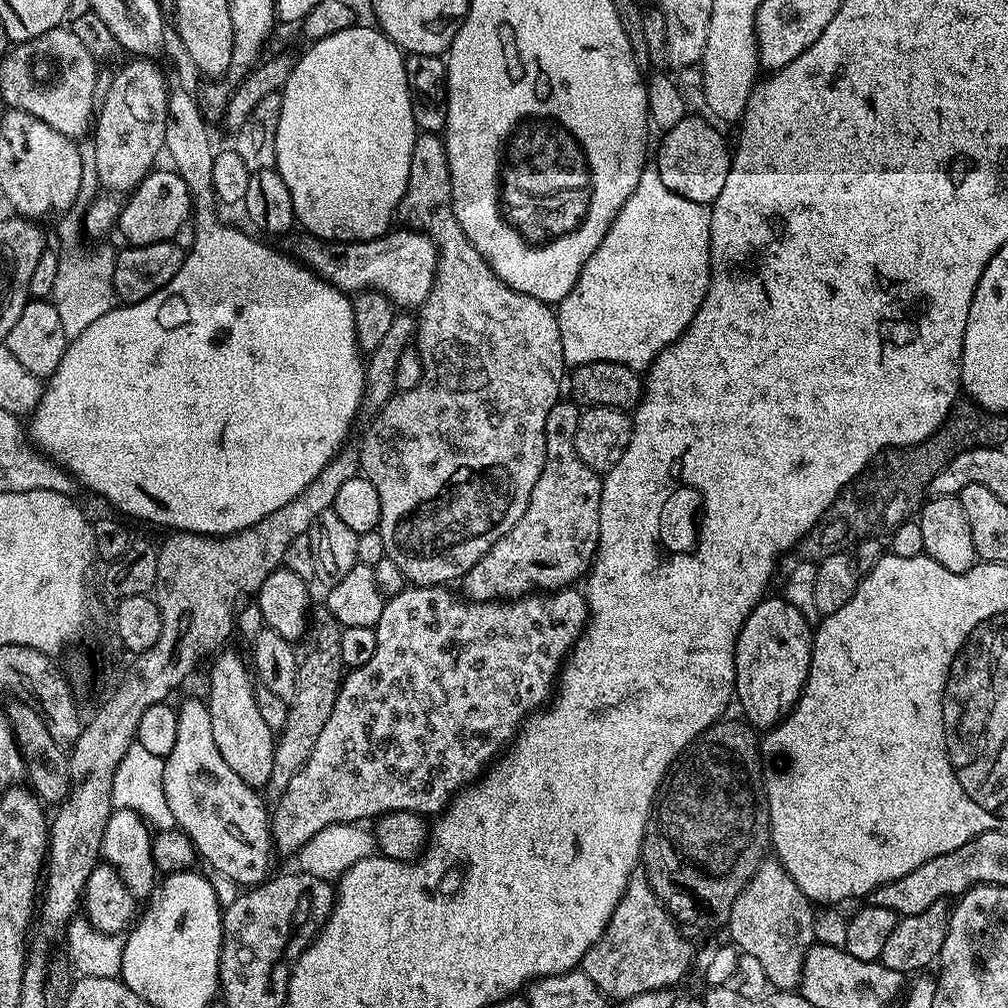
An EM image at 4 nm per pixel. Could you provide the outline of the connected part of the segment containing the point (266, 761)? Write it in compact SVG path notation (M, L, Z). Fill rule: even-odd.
M224 651L215 653L216 661L208 672L206 703L210 714L210 726L214 729L214 746L218 746L223 760L230 766L230 770L234 770L234 774L238 774L238 778L242 778L242 782L260 790L270 778L278 740L274 731L262 718L262 710L256 701L258 688L245 657L243 660L236 652Z

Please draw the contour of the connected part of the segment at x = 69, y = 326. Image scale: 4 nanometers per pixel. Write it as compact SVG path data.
M100 248L97 252L76 252L73 256L64 256L58 266L58 278L54 282L50 302L62 318L62 330L68 337L82 334L90 322L98 322L102 314L117 307L118 297L114 290L114 266L116 252L113 249Z

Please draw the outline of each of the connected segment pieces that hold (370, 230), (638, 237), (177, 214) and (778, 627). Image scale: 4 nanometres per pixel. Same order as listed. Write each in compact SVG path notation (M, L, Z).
M351 26L337 33L323 37L311 45L309 52L301 60L297 59L292 65L292 72L282 89L282 114L278 118L278 138L276 139L276 171L282 182L290 189L290 198L294 202L294 214L299 227L308 231L309 237L325 242L343 242L355 244L357 240L376 240L393 227L402 194L406 194L406 182L410 178L410 154L414 150L414 142L418 129L414 122L412 106L414 93L408 86L405 53L396 47L393 40L388 39L379 27L358 28Z
M655 166L645 167L638 186L634 186L634 194L626 198L598 250L594 250L584 264L578 282L555 309L565 365L610 362L637 370L651 368L661 352L690 326L708 293L711 217L709 205L690 202L690 198L674 194L674 190L662 182L662 174L658 174Z
M152 170L136 188L131 190L127 200L120 209L118 232L128 239L132 246L146 246L157 244L163 240L169 242L177 239L180 227L189 223L192 212L192 195L188 189L188 183L181 178L175 170L158 172Z
M769 595L761 600L758 607L746 618L736 643L736 690L735 699L740 700L740 708L744 711L743 719L753 729L771 730L791 712L800 701L804 692L804 683L808 681L808 671L812 661L813 625L797 608L779 595Z

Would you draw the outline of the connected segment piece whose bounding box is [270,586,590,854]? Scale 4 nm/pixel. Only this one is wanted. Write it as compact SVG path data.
M406 586L396 596L385 599L382 618L376 623L376 645L374 654L370 654L370 662L355 665L352 672L343 677L339 686L333 709L326 720L321 734L285 793L274 800L270 812L270 827L272 842L277 853L299 853L306 842L331 824L355 824L368 822L386 812L419 812L421 814L439 814L448 807L453 796L462 788L481 779L482 773L501 755L502 749L517 735L526 717L537 711L545 703L544 699L551 697L562 662L568 659L572 645L576 643L584 627L588 625L588 601L584 599L583 591L569 586L559 590L548 590L543 594L529 594L515 600L481 600L479 602L459 595L451 596L444 586Z

